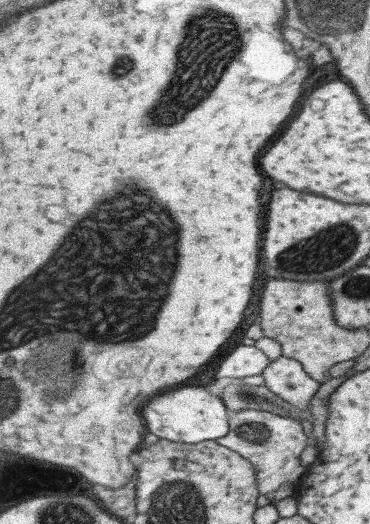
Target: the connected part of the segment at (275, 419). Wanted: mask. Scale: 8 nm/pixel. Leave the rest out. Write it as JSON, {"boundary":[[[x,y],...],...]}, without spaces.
{"boundary":[[[254,409],[231,412],[229,421],[229,434],[217,441],[234,449],[234,452],[238,452],[254,465],[262,494],[274,493],[285,483],[296,486],[301,482],[307,467],[300,464],[300,456],[308,444],[300,421],[270,411]]]}

